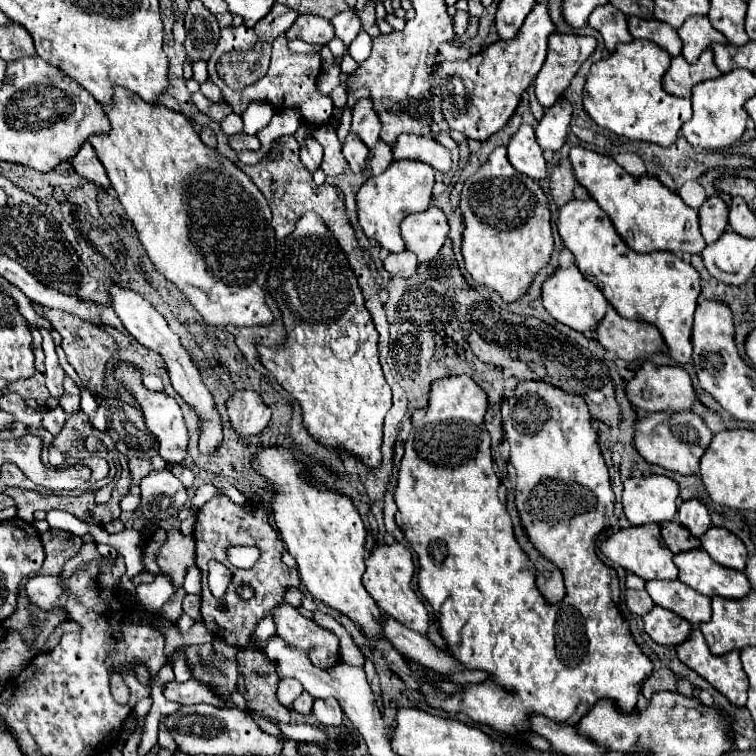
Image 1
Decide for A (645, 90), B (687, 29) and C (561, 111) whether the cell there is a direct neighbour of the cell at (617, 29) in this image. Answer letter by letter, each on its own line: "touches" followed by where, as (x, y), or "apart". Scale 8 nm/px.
A: touches (618, 44)
B: apart
C: apart

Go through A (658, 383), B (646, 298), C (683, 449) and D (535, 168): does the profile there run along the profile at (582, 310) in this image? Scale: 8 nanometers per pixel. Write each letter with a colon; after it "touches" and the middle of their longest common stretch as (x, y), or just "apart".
A: apart
B: touches (591, 282)
C: apart
D: apart

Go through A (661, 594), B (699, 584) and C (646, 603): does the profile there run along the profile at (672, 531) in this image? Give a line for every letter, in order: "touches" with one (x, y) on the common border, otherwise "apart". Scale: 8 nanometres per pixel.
A: apart
B: touches (687, 550)
C: apart

